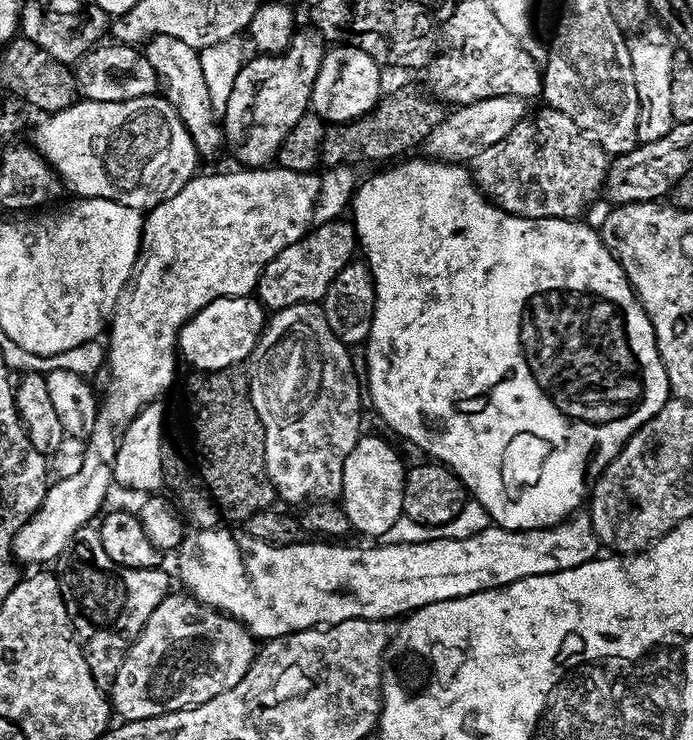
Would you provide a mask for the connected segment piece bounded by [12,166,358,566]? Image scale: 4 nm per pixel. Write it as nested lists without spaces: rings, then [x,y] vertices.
[[[279,166],[245,167],[240,171],[244,172],[216,172],[213,176],[197,174],[184,183],[178,194],[163,200],[144,216],[144,233],[140,239],[136,265],[110,317],[109,336],[106,336],[106,372],[112,375],[112,385],[108,388],[105,400],[103,397],[99,405],[94,430],[87,438],[86,459],[78,474],[70,474],[70,478],[59,478],[49,483],[42,506],[38,506],[36,513],[12,539],[13,557],[21,565],[44,566],[47,560],[48,563],[55,561],[62,554],[66,542],[70,542],[74,536],[74,530],[85,527],[101,515],[100,507],[108,496],[108,487],[114,484],[118,434],[123,433],[148,404],[159,401],[160,395],[176,380],[181,326],[218,298],[249,295],[260,280],[265,266],[278,253],[286,250],[290,242],[298,242],[298,238],[305,236],[315,225],[343,217],[358,187],[358,176],[348,166],[319,172],[295,172]]]

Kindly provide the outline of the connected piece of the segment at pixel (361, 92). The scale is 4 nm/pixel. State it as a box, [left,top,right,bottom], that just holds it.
[311,46,382,124]

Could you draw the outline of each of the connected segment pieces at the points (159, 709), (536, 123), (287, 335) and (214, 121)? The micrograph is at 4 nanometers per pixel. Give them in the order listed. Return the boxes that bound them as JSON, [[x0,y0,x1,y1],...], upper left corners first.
[[110,594,257,721],[470,106,610,220],[251,303,362,506],[142,35,226,159]]

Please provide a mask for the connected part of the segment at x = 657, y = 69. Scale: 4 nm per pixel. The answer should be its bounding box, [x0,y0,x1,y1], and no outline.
[628,27,674,144]

